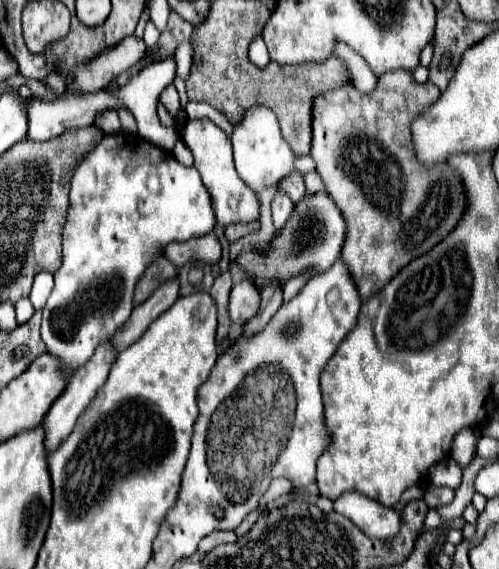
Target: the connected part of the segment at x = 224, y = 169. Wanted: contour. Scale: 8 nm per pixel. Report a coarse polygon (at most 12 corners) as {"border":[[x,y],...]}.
{"border":[[210,119],[180,137],[218,223],[258,221],[260,201],[234,169],[230,137]]}

